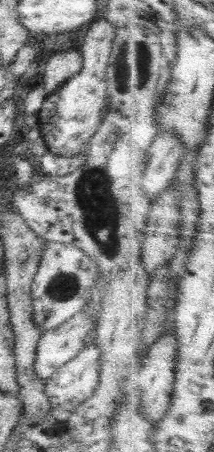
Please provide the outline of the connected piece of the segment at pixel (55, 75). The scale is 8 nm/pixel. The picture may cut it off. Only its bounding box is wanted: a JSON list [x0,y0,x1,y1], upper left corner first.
[42,50,83,95]

